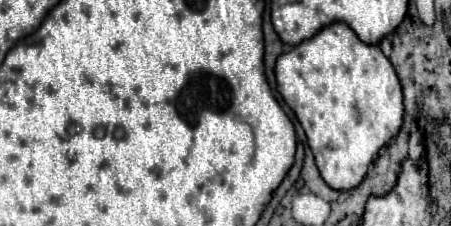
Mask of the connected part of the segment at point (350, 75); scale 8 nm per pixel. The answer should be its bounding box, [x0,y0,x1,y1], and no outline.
[276,22,402,190]

